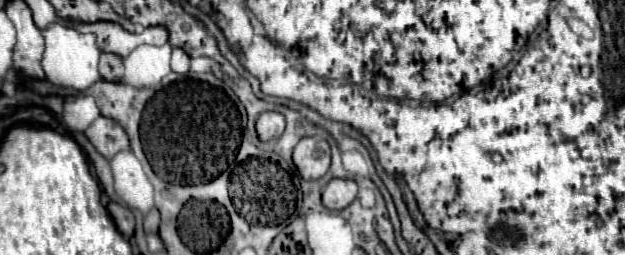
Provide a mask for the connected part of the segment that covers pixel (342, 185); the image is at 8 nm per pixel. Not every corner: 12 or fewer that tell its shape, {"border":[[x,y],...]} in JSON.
{"border":[[332,179],[322,203],[340,211],[358,195],[352,179]]}

